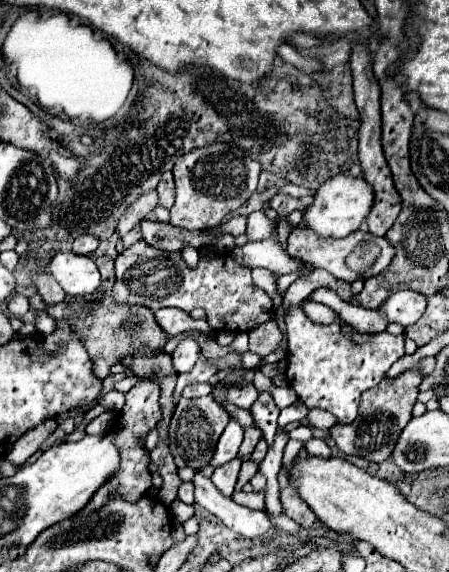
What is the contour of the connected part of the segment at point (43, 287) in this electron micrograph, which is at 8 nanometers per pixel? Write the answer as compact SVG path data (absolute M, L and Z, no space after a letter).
M46 271L34 273L34 281L36 281L36 289L38 289L38 293L40 293L40 297L42 297L42 301L44 301L46 305L56 305L56 303L64 301L66 295L64 295L62 287L60 287L58 283L54 283L54 281L46 275Z

